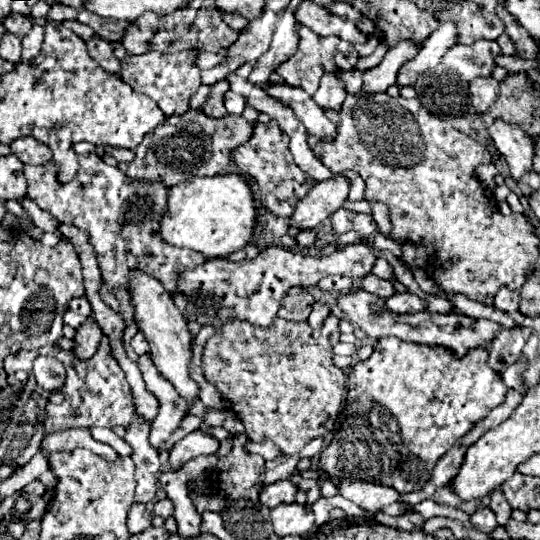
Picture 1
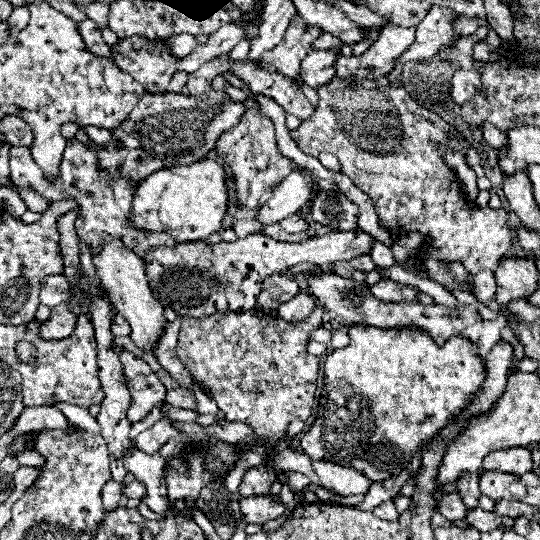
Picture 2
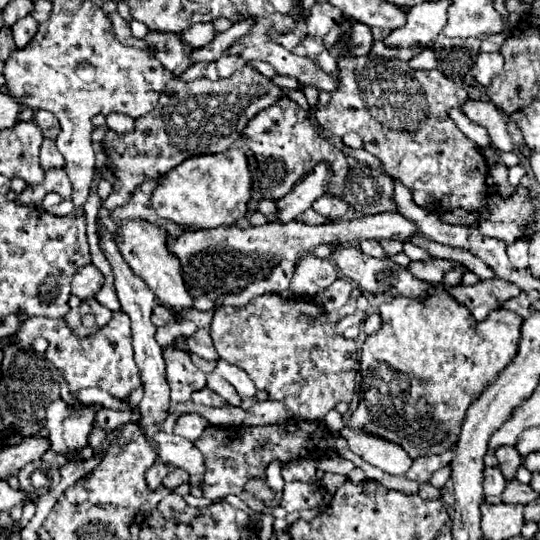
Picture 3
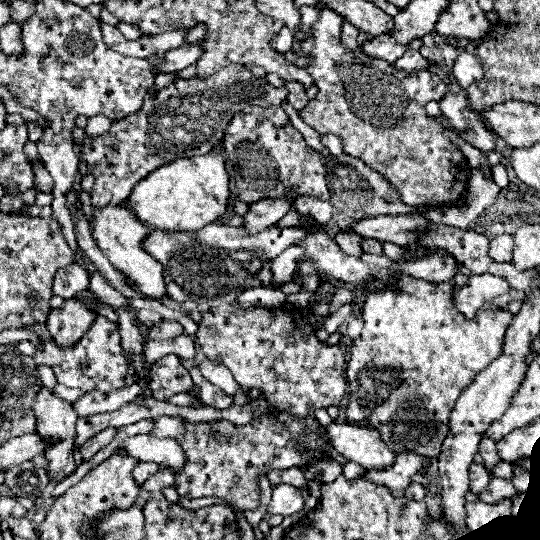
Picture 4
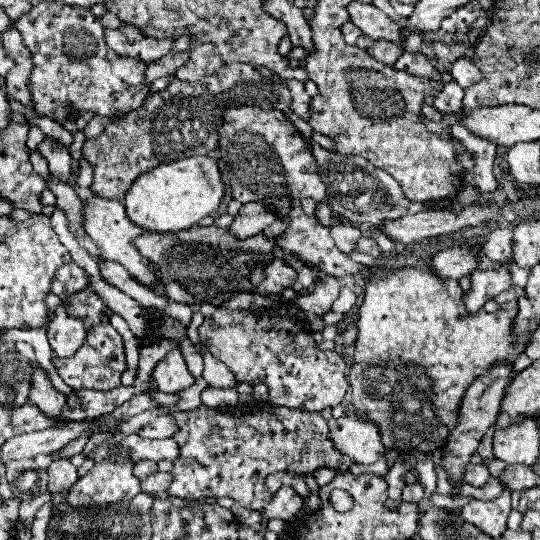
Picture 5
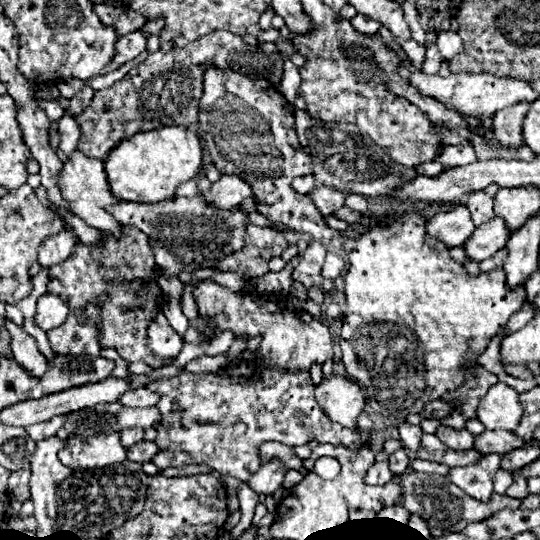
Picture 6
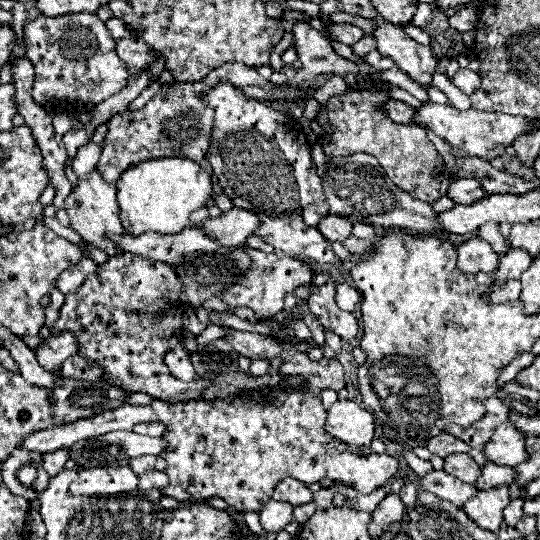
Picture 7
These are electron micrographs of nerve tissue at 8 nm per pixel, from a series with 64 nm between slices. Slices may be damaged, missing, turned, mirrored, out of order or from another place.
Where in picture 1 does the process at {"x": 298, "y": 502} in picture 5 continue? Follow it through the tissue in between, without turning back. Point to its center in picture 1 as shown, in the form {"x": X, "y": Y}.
{"x": 294, "y": 520}

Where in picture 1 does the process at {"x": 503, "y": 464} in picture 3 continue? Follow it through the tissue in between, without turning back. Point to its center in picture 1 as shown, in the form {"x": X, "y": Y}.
{"x": 501, "y": 509}

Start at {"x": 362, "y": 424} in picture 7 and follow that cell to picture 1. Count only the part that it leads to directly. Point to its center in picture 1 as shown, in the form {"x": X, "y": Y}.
{"x": 369, "y": 496}

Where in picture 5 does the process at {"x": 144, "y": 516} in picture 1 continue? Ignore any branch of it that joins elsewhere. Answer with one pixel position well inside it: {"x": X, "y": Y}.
{"x": 145, "y": 468}

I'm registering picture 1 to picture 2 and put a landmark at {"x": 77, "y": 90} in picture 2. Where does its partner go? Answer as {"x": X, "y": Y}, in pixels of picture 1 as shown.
{"x": 92, "y": 110}

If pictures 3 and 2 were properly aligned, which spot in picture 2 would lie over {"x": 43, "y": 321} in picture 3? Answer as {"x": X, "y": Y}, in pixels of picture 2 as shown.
{"x": 6, "y": 328}

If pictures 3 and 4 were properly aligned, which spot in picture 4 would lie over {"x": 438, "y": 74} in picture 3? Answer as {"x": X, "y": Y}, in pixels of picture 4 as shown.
{"x": 422, "y": 74}

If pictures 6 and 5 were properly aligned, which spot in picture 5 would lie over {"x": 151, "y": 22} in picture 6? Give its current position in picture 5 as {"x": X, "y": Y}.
{"x": 168, "y": 53}

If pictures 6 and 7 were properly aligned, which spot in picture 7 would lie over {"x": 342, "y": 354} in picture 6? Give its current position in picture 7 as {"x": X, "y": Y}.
{"x": 355, "y": 387}

